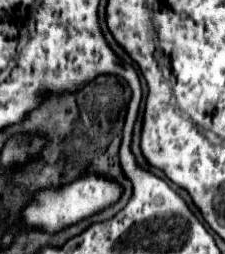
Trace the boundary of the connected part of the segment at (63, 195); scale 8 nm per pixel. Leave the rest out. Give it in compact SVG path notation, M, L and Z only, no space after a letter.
M87 174L79 180L75 180L69 186L63 186L61 190L51 187L47 190L39 190L33 200L25 207L25 222L33 224L37 228L45 228L47 232L59 232L67 228L69 224L79 222L85 216L91 216L99 210L103 210L109 204L115 204L121 196L121 186L111 184L111 180L101 180L97 174Z

